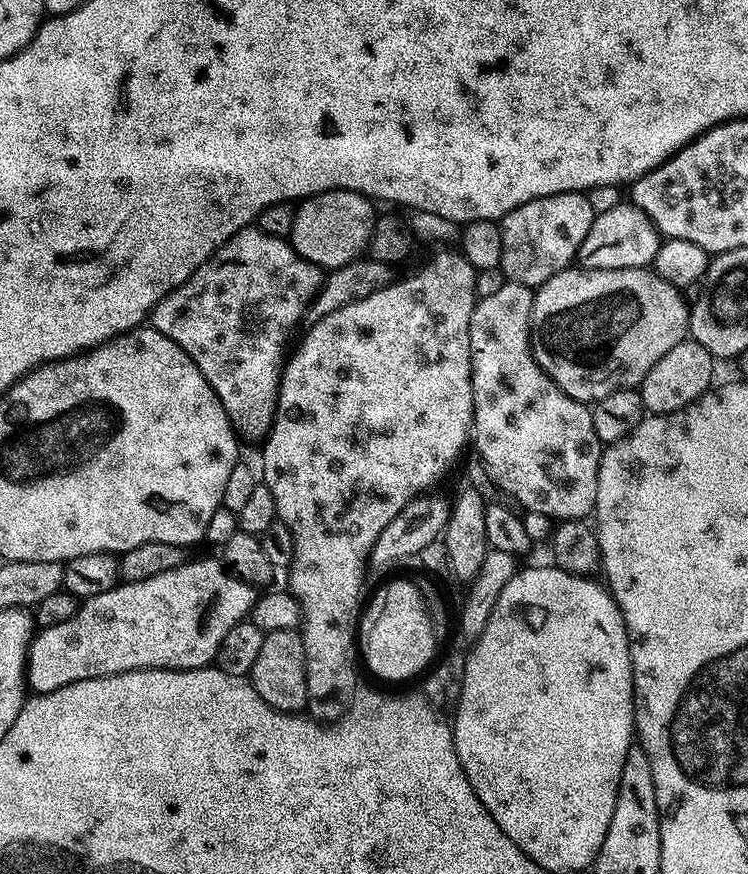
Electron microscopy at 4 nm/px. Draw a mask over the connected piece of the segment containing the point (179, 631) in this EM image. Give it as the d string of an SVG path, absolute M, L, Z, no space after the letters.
M189 559L174 570L146 578L146 582L117 583L115 588L87 597L77 607L70 622L39 629L28 645L27 687L39 694L53 692L86 678L136 672L139 668L174 668L181 672L209 667L222 646L222 638L226 638L226 634L251 613L252 605L258 599L253 585L233 576L219 559L216 560Z

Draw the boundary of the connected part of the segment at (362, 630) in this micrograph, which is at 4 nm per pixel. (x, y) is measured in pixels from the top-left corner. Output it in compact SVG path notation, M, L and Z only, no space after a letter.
M388 580L376 593L372 596L372 601L367 601L366 607L363 609L360 617L360 626L358 629L359 639L362 641L362 660L368 663L368 668L376 676L381 676L384 680L408 680L411 676L416 676L428 663L432 660L432 655L436 652L436 644L438 637L432 632L432 619L428 617L428 607L424 604L424 595L420 593L419 587L415 583L411 584L408 580Z

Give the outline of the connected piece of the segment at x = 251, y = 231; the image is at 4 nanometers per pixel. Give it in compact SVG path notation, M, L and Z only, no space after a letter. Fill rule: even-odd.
M249 226L231 236L205 264L190 274L185 284L166 294L166 298L162 298L162 302L152 309L150 324L186 350L194 366L202 370L206 382L210 382L224 403L228 415L237 425L245 423L245 434L263 437L265 422L271 421L276 410L277 368L284 339L300 318L305 317L309 304L320 291L321 283L320 267L298 255L285 237L270 236L260 228ZM252 412L256 412L257 418L264 420L264 424L260 420L248 420Z

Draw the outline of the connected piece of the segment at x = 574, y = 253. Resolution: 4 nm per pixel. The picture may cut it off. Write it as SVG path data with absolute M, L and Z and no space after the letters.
M563 192L534 198L499 220L502 258L499 269L508 280L537 289L577 259L582 238L590 234L596 211L583 192Z

